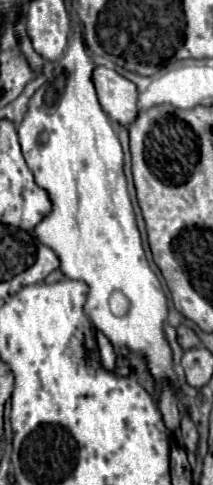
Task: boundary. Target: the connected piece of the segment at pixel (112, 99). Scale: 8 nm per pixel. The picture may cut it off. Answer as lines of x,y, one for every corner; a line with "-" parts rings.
96,66
96,70
92,72
92,82
96,86
102,108
110,114
112,120
120,124
134,122
138,114
138,90
134,82
106,66

